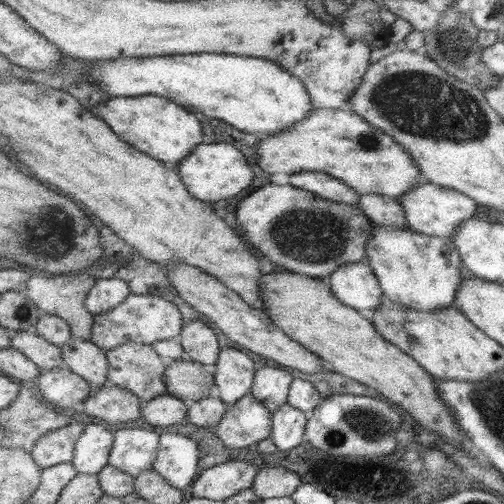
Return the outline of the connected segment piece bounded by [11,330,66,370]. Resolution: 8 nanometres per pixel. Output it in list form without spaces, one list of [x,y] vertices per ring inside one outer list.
[[[23,330],[12,333],[11,346],[23,351],[23,354],[26,354],[42,370],[66,366],[61,347],[49,342],[37,332],[31,333]]]

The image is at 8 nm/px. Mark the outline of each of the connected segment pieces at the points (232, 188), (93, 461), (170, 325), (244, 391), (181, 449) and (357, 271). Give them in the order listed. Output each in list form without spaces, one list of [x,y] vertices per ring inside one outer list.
[[[203,144],[175,165],[191,194],[211,203],[237,196],[239,192],[247,190],[255,180],[255,172],[249,166],[245,154],[229,144]]]
[[[89,423],[79,437],[72,464],[80,474],[97,474],[109,465],[114,448],[113,432],[94,423]]]
[[[135,294],[130,296],[109,312],[96,315],[92,329],[91,341],[98,343],[105,351],[128,342],[138,342],[152,345],[159,340],[169,340],[180,337],[184,325],[179,308],[170,299],[159,295]]]
[[[223,347],[215,364],[219,396],[229,405],[249,395],[258,367],[249,356],[233,347]]]
[[[163,434],[154,470],[171,486],[186,492],[194,485],[199,472],[199,446],[181,434]]]
[[[367,262],[340,266],[327,281],[343,304],[364,313],[380,307],[385,297],[378,275]]]

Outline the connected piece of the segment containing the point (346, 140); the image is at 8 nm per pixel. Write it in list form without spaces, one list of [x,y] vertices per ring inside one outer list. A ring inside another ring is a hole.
[[[316,108],[311,112],[311,117],[304,118],[297,125],[286,128],[280,133],[270,137],[260,137],[261,142],[257,146],[256,164],[259,164],[265,172],[269,168],[269,174],[297,174],[304,170],[317,170],[343,179],[359,196],[364,194],[389,195],[395,200],[400,200],[403,195],[410,193],[417,185],[417,176],[422,174],[418,162],[410,155],[405,146],[401,146],[390,134],[385,134],[378,127],[367,122],[365,118],[353,113],[349,109],[331,110]]]

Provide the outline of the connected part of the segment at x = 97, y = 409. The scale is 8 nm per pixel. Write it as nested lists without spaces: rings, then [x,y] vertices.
[[[116,384],[95,388],[79,412],[105,420],[107,423],[131,422],[141,416],[142,401],[137,394]]]

